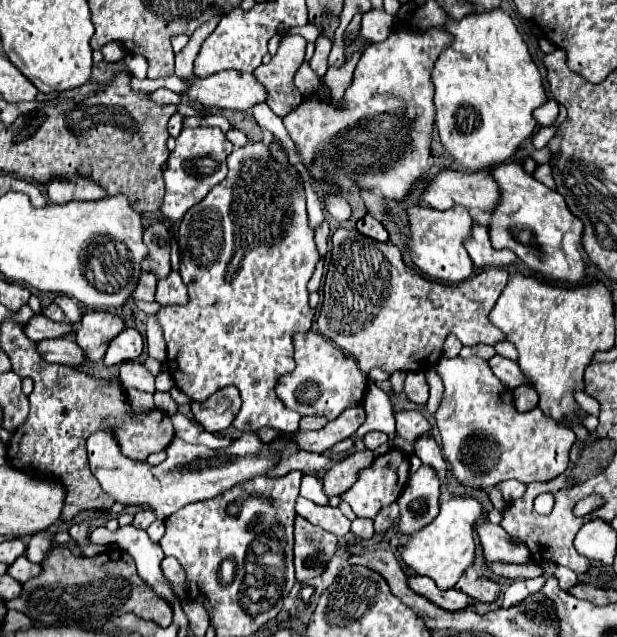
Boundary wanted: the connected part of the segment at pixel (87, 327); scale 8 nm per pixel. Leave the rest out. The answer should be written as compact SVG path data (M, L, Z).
M87 312L79 322L75 342L89 362L99 362L109 346L107 342L111 342L123 328L123 320L111 312Z

